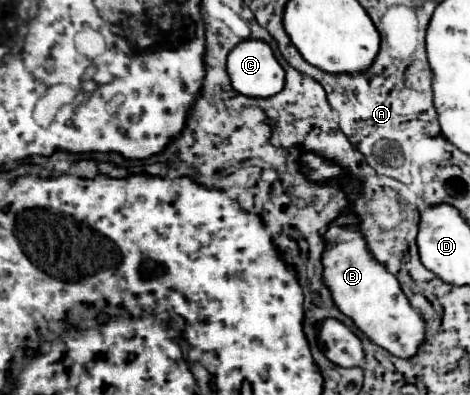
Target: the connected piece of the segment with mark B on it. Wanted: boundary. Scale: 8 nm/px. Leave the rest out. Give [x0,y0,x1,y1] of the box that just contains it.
[322,215,426,359]

